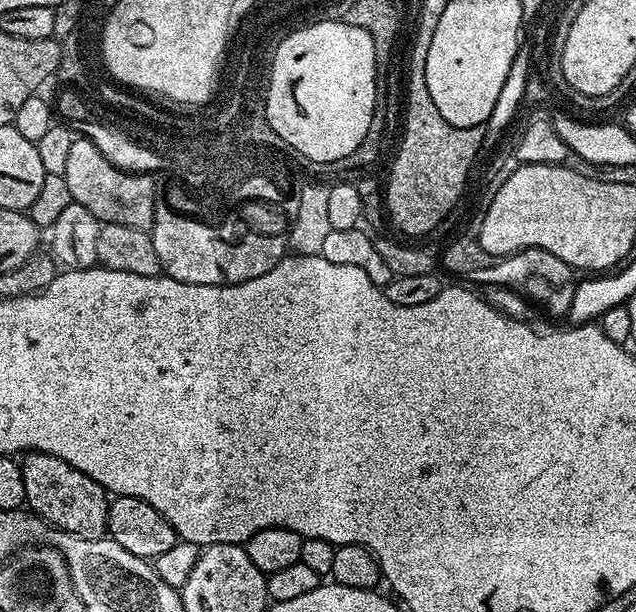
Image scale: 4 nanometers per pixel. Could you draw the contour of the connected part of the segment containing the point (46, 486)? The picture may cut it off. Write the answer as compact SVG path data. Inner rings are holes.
M29 451L20 463L22 485L26 485L24 502L31 514L40 516L50 527L83 539L105 538L108 529L109 492L98 481L86 477L74 465L66 465L62 457L41 451Z

